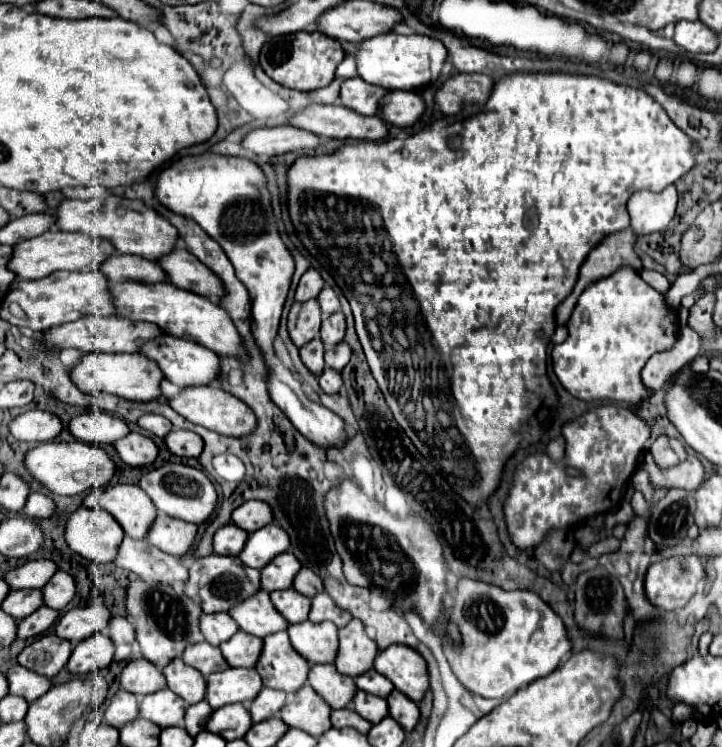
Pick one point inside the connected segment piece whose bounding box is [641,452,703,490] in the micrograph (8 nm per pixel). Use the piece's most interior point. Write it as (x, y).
(689, 474)

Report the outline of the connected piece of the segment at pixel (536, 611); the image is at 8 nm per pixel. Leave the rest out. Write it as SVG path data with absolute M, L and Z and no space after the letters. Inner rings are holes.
M461 578L455 592L451 594L453 604L445 608L445 620L453 622L461 634L461 648L449 638L447 630L443 636L443 650L451 664L453 674L459 678L459 682L473 694L483 698L509 698L519 688L525 688L537 678L543 678L551 674L559 660L571 652L571 640L565 634L565 626L561 618L533 592L507 592L499 586L485 584L481 580Z

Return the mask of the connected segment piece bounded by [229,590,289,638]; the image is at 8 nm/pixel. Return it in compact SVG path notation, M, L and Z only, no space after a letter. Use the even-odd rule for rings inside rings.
M261 590L257 596L251 596L249 600L243 600L241 604L235 604L229 614L233 620L237 620L243 632L259 638L289 628L289 622L277 612L265 590Z

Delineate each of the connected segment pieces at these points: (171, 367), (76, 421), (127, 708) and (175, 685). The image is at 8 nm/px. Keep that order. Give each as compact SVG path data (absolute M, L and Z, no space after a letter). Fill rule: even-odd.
M169 334L159 336L157 340L151 340L151 344L145 344L143 350L145 356L155 360L159 368L163 370L165 378L171 380L179 388L189 388L189 386L209 386L215 384L221 376L221 360L213 350L207 350L205 346L191 342L191 340L181 340Z
M87 412L75 416L69 424L69 430L77 440L99 444L99 446L113 444L131 432L125 420L107 412Z
M119 690L107 704L105 704L105 722L123 728L125 724L139 718L139 698L131 692Z
M175 658L167 668L163 668L163 674L167 678L167 686L187 704L197 704L205 698L207 678L193 666L187 666L181 658Z

